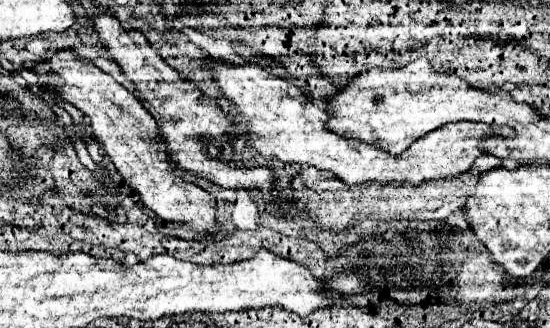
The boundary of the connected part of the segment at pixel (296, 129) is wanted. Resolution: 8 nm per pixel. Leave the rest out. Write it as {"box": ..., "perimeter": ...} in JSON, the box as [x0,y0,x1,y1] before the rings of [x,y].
{"box":[202,58,498,184],"perimeter":[[[206,58],[202,60],[202,66],[212,72],[212,80],[218,90],[234,104],[234,108],[246,122],[246,144],[256,148],[260,156],[328,170],[346,184],[362,184],[370,180],[394,184],[422,184],[438,178],[454,178],[472,170],[476,158],[484,154],[484,138],[498,134],[488,126],[456,122],[428,132],[402,154],[388,154],[376,144],[362,144],[360,140],[332,134],[324,126],[328,116],[322,108],[314,106],[302,94],[302,90],[292,86],[286,78],[272,76],[264,72],[264,68],[258,64],[246,62],[240,66],[228,64],[224,60]]]}

